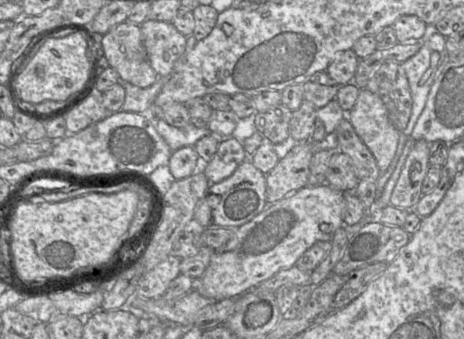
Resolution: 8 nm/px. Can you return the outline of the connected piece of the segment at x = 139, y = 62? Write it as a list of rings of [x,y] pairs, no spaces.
[[[122,22],[102,36],[103,55],[121,81],[147,88],[158,79],[142,42],[140,25]]]

